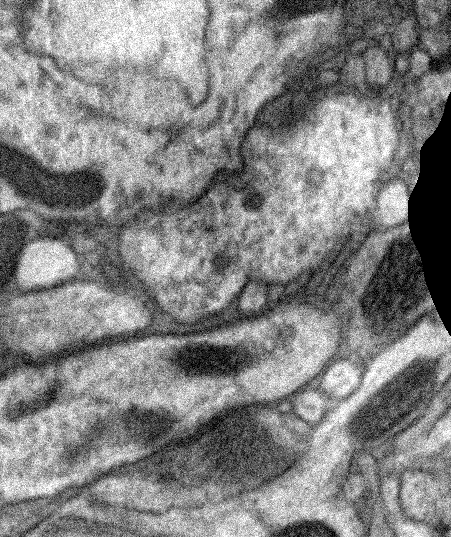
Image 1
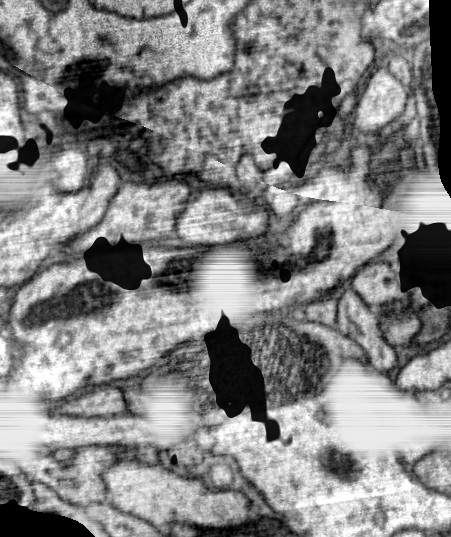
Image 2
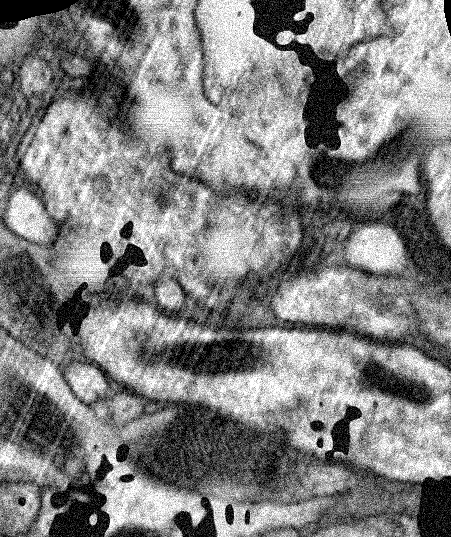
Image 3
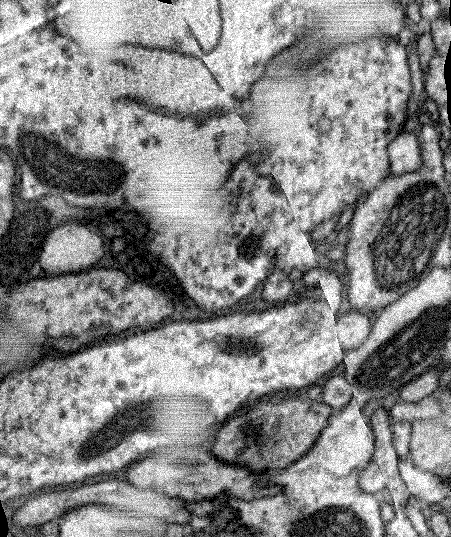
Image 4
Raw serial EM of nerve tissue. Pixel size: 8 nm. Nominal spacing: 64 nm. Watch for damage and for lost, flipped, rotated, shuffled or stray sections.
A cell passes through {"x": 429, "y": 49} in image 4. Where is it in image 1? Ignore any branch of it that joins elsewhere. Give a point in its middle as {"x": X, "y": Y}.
{"x": 411, "y": 92}

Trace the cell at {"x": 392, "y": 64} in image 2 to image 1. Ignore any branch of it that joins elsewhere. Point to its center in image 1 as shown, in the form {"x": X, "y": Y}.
{"x": 394, "y": 278}

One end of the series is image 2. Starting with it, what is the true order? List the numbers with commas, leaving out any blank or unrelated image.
2, 3, 1, 4

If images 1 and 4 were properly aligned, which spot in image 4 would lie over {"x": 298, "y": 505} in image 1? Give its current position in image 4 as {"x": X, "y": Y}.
{"x": 325, "y": 490}

